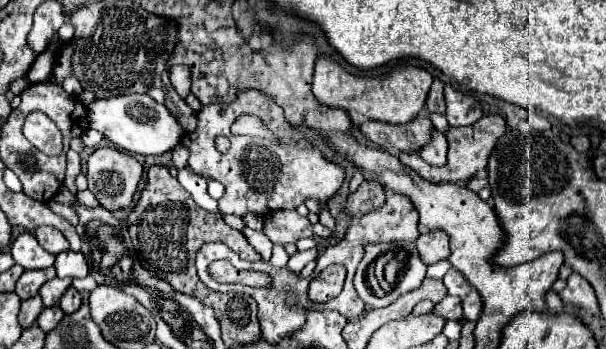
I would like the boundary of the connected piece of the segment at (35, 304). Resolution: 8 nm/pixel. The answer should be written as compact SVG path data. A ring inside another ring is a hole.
M31 297L27 301L21 301L21 311L19 311L19 325L25 329L25 327L31 327L35 325L39 313L43 311L43 303L41 303L41 297Z

